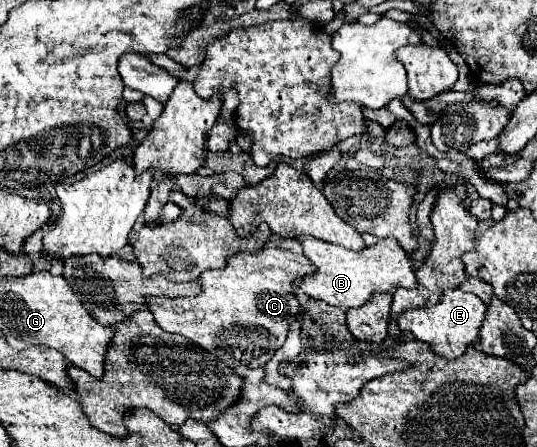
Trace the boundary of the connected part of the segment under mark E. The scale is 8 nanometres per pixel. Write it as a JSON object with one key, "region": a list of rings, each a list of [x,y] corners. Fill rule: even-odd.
{"region":[[[446,289],[442,293],[438,305],[424,307],[424,309],[410,309],[402,315],[398,315],[398,327],[404,333],[412,333],[416,339],[426,341],[432,345],[432,349],[448,359],[456,359],[466,351],[466,345],[472,345],[478,341],[478,331],[482,325],[482,317],[486,313],[486,305],[480,297],[474,293],[466,293],[462,289]]]}

